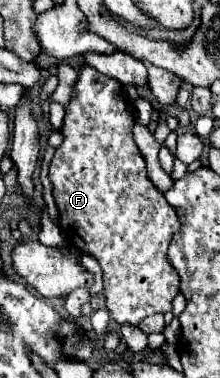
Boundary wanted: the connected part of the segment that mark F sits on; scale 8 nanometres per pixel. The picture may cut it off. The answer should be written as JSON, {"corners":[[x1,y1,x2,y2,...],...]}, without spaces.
{"corners":[[84,64,82,70,78,70,78,80,60,128,64,142,56,148,50,162,50,182,66,244,94,256,104,270,104,292,110,316,120,324,138,324,150,314,168,312,174,296,180,292,180,276,168,260,168,246,174,232,180,228,180,220,164,194,148,180,146,160,132,136,136,112,120,88,122,84,118,80,104,76,90,64]]}

